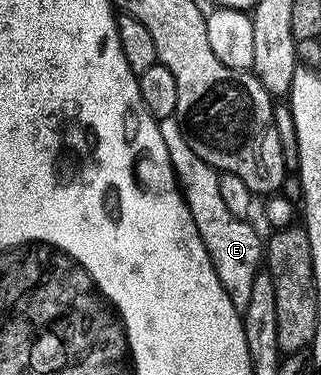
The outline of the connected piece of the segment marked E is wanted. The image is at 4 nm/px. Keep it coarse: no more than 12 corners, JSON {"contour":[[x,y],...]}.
{"contour":[[176,116],[159,124],[177,185],[233,306],[263,265],[263,237],[231,215],[218,170]]}

